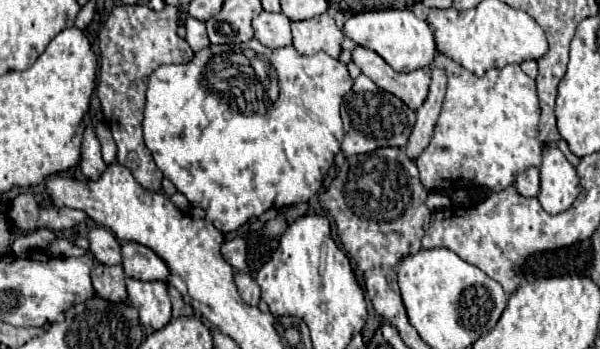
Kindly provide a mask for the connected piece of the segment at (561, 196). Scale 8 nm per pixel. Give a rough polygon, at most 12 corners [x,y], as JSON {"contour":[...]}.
{"contour":[[544,149],[540,205],[562,213],[574,203],[580,177],[558,149]]}

